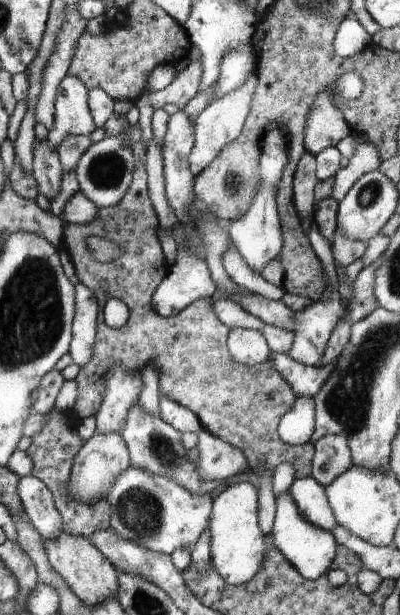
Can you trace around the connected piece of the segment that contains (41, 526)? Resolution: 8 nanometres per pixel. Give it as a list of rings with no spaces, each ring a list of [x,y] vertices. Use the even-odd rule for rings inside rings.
[[[34,475],[21,476],[18,482],[18,498],[30,524],[42,537],[42,542],[56,540],[64,532],[62,517],[56,510],[51,492],[44,482]]]

